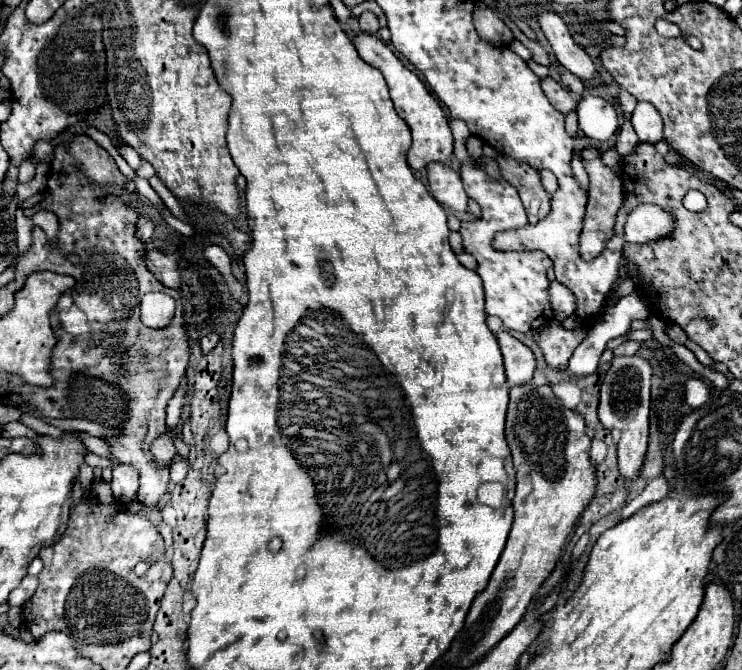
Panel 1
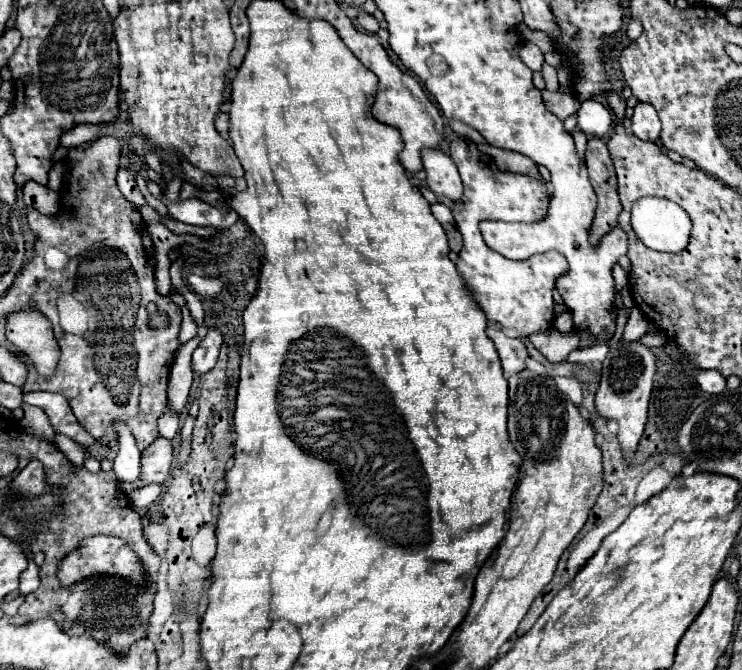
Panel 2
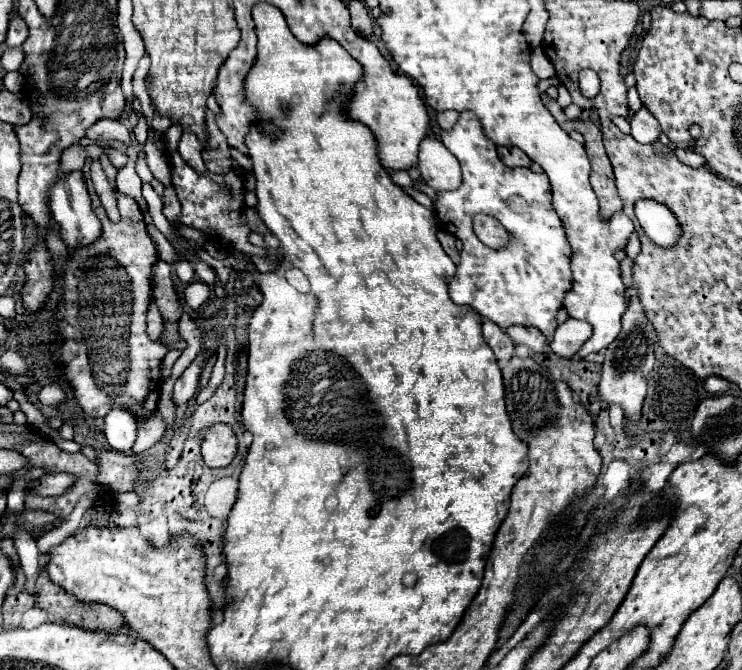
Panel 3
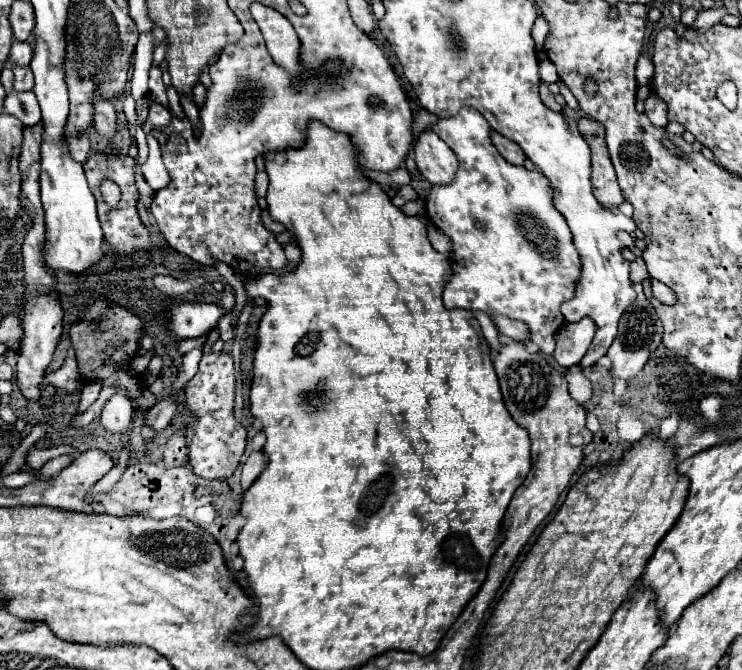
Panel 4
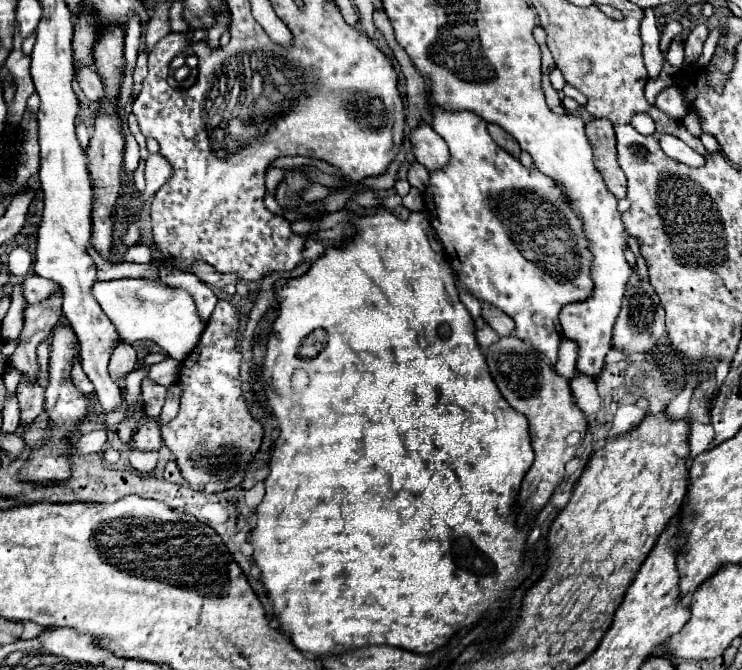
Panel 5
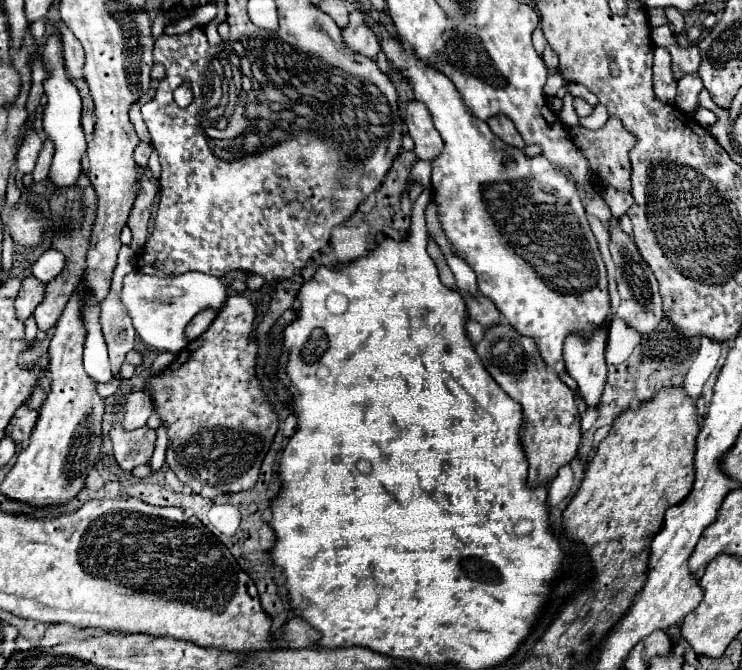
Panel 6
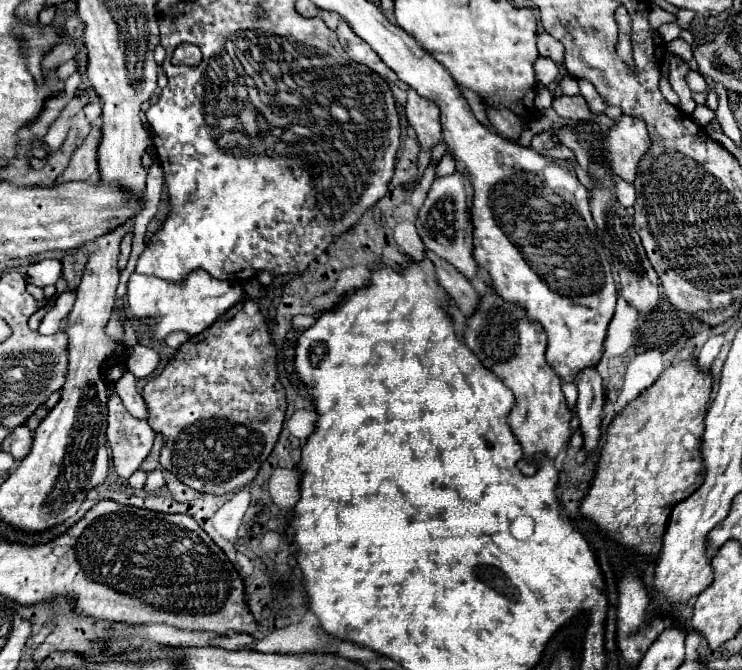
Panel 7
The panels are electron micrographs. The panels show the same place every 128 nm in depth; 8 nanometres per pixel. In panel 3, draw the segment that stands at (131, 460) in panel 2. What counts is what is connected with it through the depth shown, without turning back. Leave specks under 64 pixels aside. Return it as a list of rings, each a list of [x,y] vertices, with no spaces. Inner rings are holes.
[[[112,408],[104,418],[104,436],[116,452],[130,454],[136,440],[136,418],[122,408]]]

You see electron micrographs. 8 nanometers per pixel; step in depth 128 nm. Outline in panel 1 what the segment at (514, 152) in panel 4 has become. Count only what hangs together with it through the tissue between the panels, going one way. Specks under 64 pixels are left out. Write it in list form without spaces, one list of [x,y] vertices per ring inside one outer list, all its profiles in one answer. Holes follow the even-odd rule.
[[[498,156],[496,162],[500,166],[502,178],[510,182],[514,188],[518,188],[520,200],[528,214],[528,222],[536,224],[542,218],[546,218],[550,212],[550,196],[540,184],[540,174],[508,156]]]

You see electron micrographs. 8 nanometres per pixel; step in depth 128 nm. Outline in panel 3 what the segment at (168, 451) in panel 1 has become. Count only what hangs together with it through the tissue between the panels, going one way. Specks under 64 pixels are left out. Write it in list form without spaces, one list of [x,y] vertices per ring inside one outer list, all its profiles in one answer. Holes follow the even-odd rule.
[[[100,452],[100,484],[108,484],[114,494],[134,490],[138,484],[136,454],[126,456],[118,452]]]

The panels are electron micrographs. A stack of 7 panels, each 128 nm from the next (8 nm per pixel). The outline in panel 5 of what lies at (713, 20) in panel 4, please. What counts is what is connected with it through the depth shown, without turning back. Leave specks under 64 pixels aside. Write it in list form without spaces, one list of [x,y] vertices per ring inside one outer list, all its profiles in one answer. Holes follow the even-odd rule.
[[[704,22],[690,30],[690,34],[688,34],[688,38],[686,38],[686,46],[684,46],[684,50],[686,50],[684,66],[698,62],[698,58],[700,58],[700,54],[702,54],[702,44],[704,44],[708,32],[710,32],[710,30],[708,30],[708,26],[706,26]]]

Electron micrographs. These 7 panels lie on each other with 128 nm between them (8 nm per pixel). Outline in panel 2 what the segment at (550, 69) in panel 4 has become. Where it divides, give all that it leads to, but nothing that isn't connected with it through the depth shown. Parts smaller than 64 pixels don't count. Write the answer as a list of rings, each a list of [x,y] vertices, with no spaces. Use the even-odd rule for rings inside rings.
[[[526,42],[522,48],[520,48],[520,58],[526,66],[530,66],[532,70],[540,70],[542,62],[544,62],[544,54],[540,52],[540,48],[536,44],[530,44]]]

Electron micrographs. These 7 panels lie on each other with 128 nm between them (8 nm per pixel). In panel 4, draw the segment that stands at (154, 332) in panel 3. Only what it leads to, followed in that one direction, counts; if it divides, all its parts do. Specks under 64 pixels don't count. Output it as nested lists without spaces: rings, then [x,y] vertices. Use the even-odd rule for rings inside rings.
[[[154,350],[136,356],[136,358],[132,360],[132,366],[130,366],[130,368],[132,368],[136,374],[144,374],[146,368],[148,368],[148,364],[150,364],[150,358],[152,358],[152,356],[154,356]]]

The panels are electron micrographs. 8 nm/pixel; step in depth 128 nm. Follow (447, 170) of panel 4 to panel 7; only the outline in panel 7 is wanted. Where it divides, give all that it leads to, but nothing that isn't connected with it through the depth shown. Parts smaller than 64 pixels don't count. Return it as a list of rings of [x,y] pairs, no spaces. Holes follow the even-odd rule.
[[[412,88],[408,90],[406,118],[408,118],[410,126],[416,130],[422,150],[432,150],[442,140],[438,106],[434,102],[418,96],[416,90],[412,90]]]

